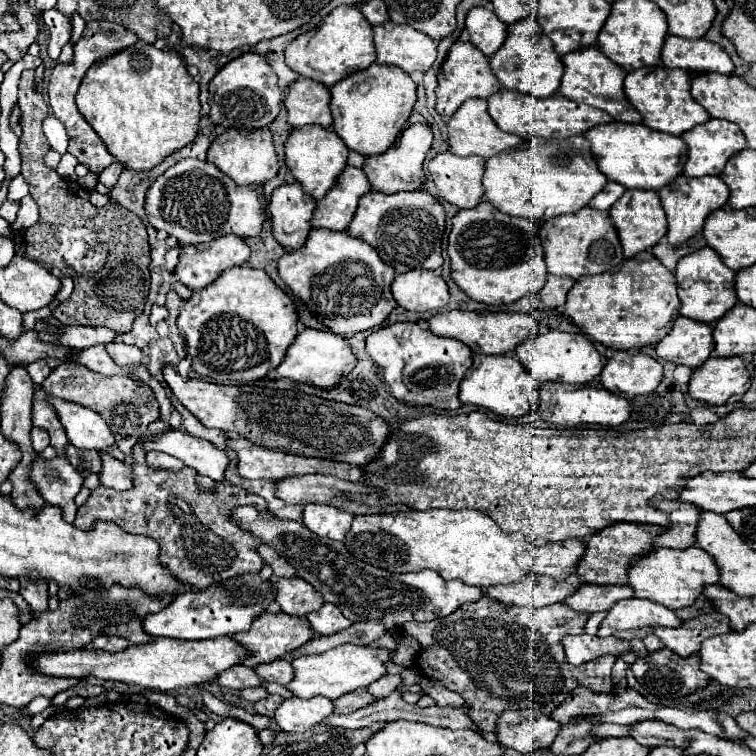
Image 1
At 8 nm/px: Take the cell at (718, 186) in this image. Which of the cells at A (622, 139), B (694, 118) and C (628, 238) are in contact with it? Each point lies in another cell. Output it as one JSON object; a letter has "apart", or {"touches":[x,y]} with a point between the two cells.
{"A":{"touches":[669,182]},"B":"apart","C":{"touches":[664,212]}}

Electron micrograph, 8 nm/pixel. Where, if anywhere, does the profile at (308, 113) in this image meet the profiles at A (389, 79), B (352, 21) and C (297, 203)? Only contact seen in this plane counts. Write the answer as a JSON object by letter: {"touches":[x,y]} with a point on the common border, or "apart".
{"A":{"touches":[329,108]},"B":{"touches":[316,80]},"C":"apart"}

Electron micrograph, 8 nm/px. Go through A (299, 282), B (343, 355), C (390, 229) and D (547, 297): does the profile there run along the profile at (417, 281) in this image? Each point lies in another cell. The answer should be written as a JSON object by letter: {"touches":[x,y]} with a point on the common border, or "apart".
{"A":{"touches":[391,292]},"B":"apart","C":{"touches":[418,268]},"D":"apart"}

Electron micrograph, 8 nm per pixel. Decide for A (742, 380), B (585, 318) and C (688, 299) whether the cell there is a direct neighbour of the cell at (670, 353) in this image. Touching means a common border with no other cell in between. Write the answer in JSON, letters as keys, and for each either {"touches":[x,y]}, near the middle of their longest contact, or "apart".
{"A":{"touches":[702,363]},"B":{"touches":[667,332]},"C":{"touches":[695,320]}}

